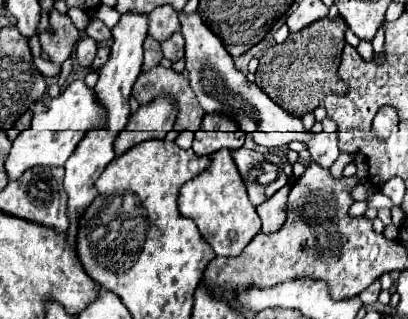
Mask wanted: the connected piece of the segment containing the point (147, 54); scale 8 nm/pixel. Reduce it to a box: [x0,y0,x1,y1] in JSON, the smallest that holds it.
[142,36,162,72]

